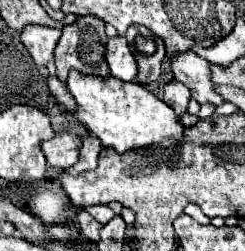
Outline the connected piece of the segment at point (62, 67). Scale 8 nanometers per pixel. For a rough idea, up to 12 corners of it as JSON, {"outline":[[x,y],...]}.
{"outline":[[78,17],[56,45],[58,79],[110,77],[104,21]]}

